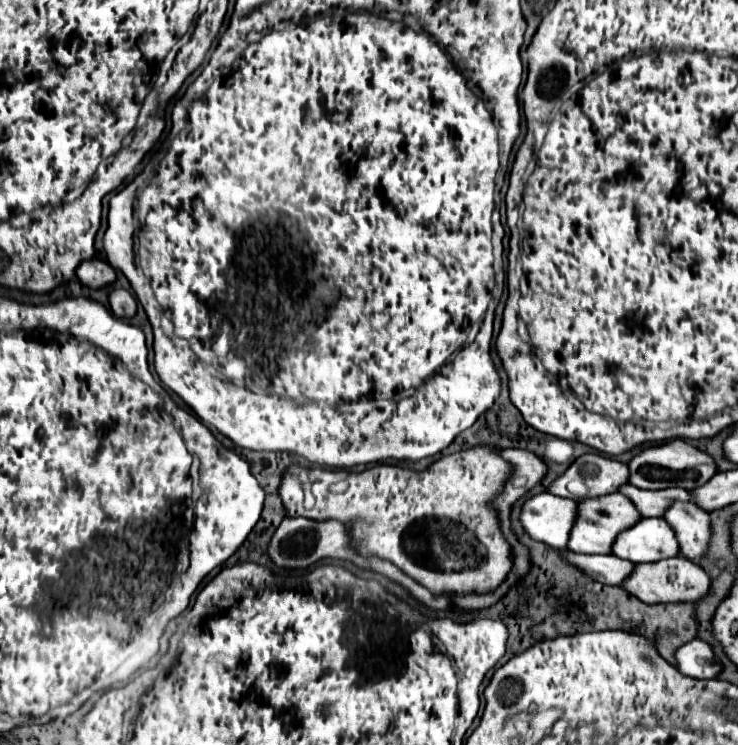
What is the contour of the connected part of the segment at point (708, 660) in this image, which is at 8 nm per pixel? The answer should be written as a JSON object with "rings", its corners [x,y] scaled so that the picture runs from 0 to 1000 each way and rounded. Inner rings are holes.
{"rings":[[[936,859],[915,872],[915,897],[925,907],[934,907],[934,910],[969,910],[977,899],[977,894],[969,889],[963,867],[958,862],[950,862],[950,859]]]}

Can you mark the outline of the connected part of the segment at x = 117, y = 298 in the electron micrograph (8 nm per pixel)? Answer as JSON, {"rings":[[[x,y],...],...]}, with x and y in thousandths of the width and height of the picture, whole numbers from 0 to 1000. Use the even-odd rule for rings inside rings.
{"rings":[[[156,387],[148,392],[148,408],[153,421],[161,427],[178,427],[186,419],[186,403],[172,389],[164,389],[164,387]]]}

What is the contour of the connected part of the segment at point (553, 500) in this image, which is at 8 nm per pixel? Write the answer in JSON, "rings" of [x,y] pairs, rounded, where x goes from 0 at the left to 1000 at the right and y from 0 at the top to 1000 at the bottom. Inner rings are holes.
{"rings":[[[741,660],[720,666],[703,690],[711,714],[741,733],[763,738],[782,693],[782,674]]]}

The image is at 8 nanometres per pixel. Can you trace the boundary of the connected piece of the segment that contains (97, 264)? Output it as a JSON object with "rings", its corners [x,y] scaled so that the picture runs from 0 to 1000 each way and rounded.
{"rings":[[[115,349],[104,360],[104,373],[121,387],[140,387],[156,376],[156,362],[140,349]]]}

